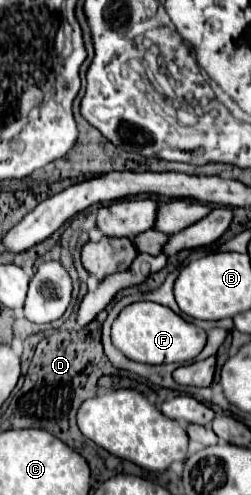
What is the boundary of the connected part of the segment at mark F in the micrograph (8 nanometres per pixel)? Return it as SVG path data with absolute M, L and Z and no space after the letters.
M138 301L124 307L116 317L112 325L112 343L118 351L126 353L126 357L138 363L190 363L204 349L206 333L204 329L176 315L170 307L152 301Z

